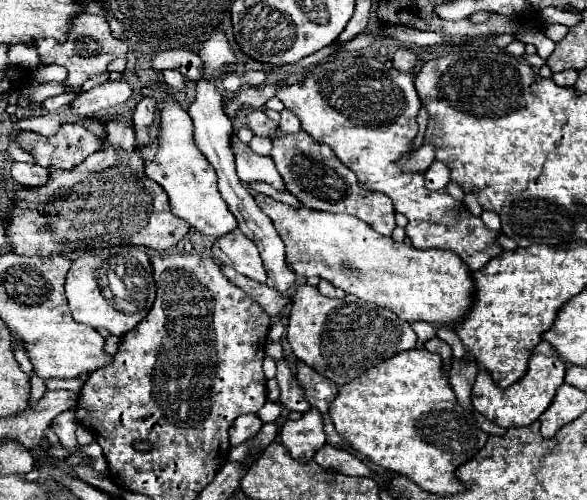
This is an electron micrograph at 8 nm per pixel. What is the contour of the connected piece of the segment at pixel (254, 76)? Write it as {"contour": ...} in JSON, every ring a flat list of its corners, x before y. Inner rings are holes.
{"contour":[[244,70,242,80,248,86,260,86,260,84,266,84,266,74,262,70]]}

